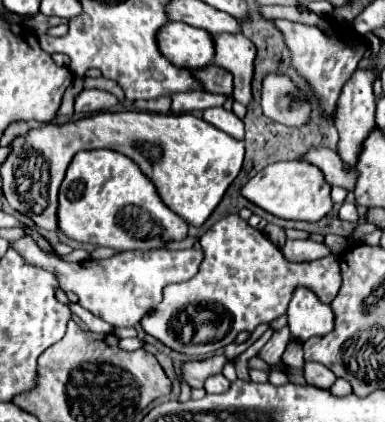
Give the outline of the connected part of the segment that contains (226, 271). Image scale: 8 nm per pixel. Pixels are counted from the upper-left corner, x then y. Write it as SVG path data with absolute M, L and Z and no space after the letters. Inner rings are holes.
M228 215L214 223L200 237L200 245L204 249L204 261L200 265L200 271L190 281L168 285L164 289L160 305L156 305L156 309L146 313L140 321L142 329L148 335L156 337L170 349L192 357L214 353L232 343L238 333L252 333L258 325L270 323L284 315L296 287L308 287L322 303L328 305L342 285L338 255L328 255L310 263L290 263L262 231L250 227L238 215ZM202 309L212 311L216 315L216 323L220 323L222 329L210 335L206 343L196 343L194 335L182 339L184 325L188 325L190 321L186 313Z

